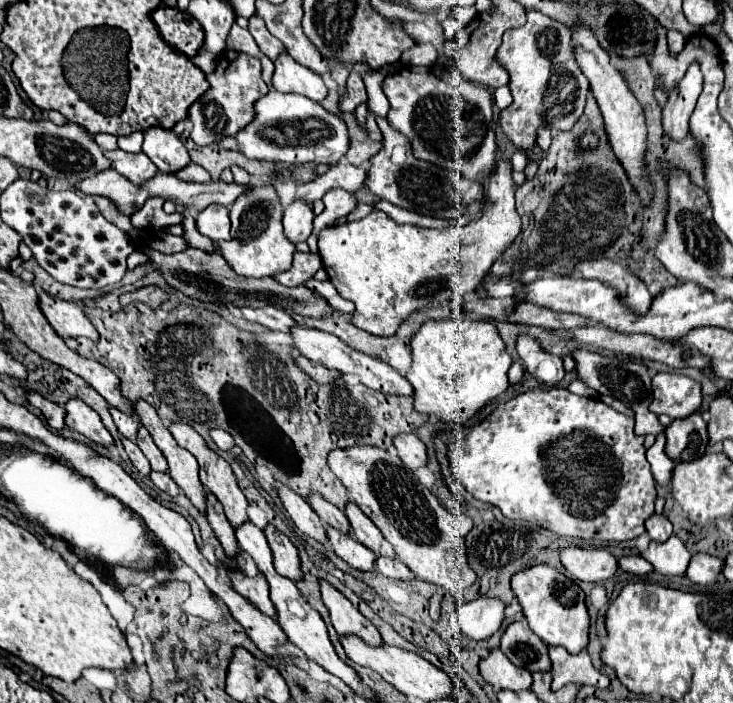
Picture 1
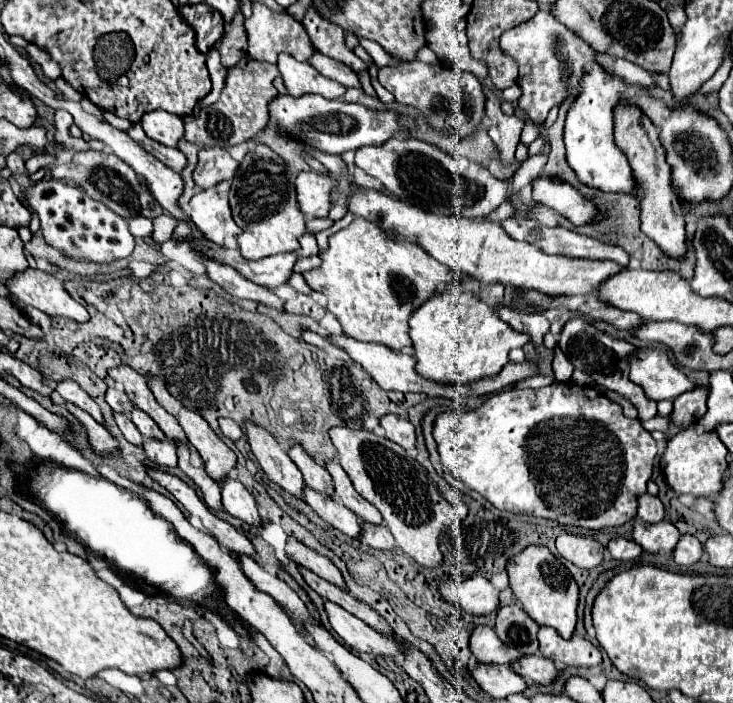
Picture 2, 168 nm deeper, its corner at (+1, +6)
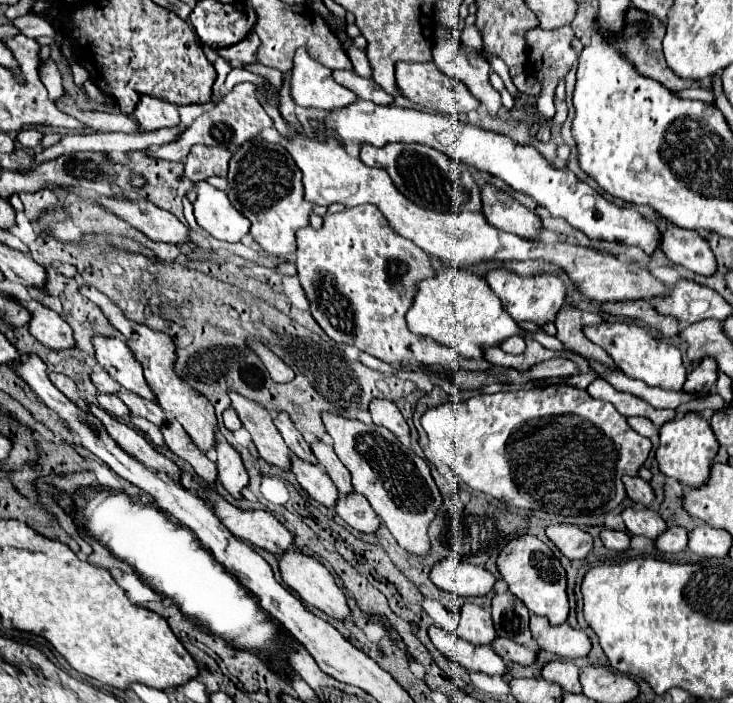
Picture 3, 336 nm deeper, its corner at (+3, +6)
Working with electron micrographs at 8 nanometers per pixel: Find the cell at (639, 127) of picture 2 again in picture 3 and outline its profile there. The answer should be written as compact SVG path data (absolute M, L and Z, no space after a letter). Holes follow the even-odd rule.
M669 224L661 236L661 250L673 264L679 264L695 274L709 276L717 268L707 240L695 230L683 230L675 224Z

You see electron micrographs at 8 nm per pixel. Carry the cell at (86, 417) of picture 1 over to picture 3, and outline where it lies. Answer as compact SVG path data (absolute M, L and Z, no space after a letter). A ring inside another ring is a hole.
M49 374L51 376L51 382L69 398L69 400L75 400L77 404L79 404L79 408L83 408L85 412L89 410L89 404L79 396L79 392L77 392L77 388L75 388L75 382L69 378L69 376L63 376L63 374Z

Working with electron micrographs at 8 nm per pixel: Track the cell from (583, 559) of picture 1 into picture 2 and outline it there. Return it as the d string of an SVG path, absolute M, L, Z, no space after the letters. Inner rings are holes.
M559 534L557 552L579 568L595 568L603 562L605 548L597 540L587 538L587 536Z

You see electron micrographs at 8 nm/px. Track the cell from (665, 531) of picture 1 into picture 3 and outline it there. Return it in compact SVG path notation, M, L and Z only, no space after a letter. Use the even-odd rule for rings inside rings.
M627 478L625 480L625 488L627 488L627 496L637 504L637 506L643 506L647 508L649 504L653 504L655 500L655 494L651 490L651 486L643 480L643 478Z

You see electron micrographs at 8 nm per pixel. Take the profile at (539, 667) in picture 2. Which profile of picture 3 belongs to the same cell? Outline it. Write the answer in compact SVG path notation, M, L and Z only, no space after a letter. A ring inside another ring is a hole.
M507 638L495 640L493 650L503 658L505 664L517 662L521 666L531 666L531 664L535 664L535 658L537 658L537 652L531 652L525 646L519 646L519 644L515 644L513 640L507 640Z

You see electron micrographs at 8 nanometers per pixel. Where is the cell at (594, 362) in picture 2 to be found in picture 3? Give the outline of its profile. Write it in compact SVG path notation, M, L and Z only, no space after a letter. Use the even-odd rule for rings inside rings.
M563 306L555 318L557 338L565 344L567 350L571 350L587 360L595 360L607 368L617 370L611 356L603 348L599 348L597 344L587 340L587 336L583 334L583 328L593 326L593 324L601 324L601 322L603 322L603 318L599 314L581 312L581 310L575 310L571 306Z

